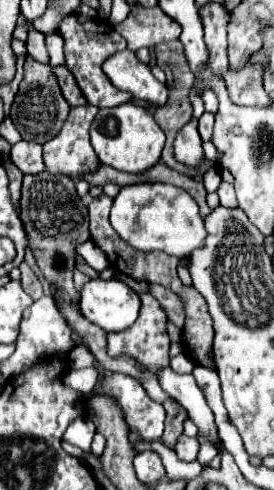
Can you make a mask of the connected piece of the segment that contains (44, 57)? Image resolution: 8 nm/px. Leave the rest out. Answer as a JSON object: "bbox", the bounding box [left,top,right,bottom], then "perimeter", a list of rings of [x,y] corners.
{"bbox":[27,28,49,64],"perimeter":[[[31,28],[29,38],[27,38],[27,50],[29,50],[29,56],[33,56],[37,62],[49,64],[49,54],[47,54],[47,48],[45,48],[45,35],[39,34],[33,28]]]}

